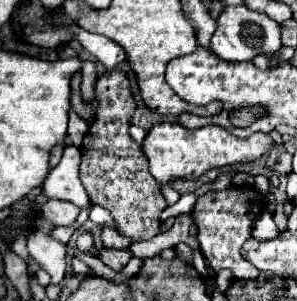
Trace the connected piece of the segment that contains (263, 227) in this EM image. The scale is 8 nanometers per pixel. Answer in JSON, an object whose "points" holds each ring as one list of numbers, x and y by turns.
{"points":[[263,212,263,216,253,226,253,238,257,238,257,240,277,238,277,232,279,232,279,228,275,226,275,222,271,218,271,212]]}

